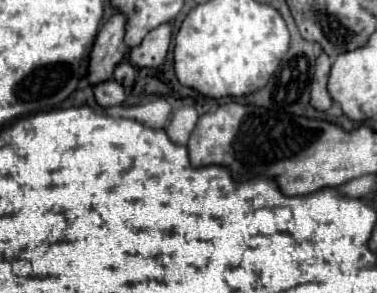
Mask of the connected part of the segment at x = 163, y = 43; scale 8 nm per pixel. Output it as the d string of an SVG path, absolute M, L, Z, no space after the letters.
M165 23L145 35L141 45L129 51L127 61L133 67L159 67L165 61L171 43L171 25Z

